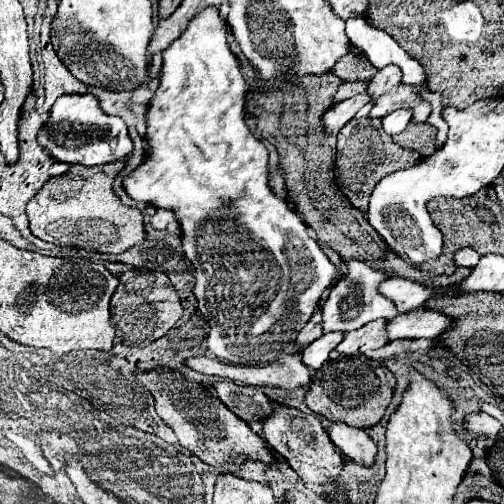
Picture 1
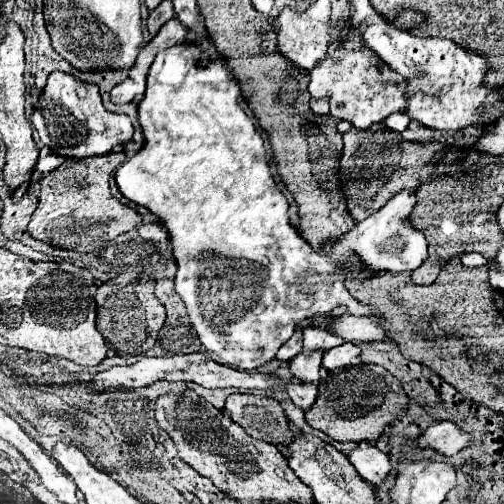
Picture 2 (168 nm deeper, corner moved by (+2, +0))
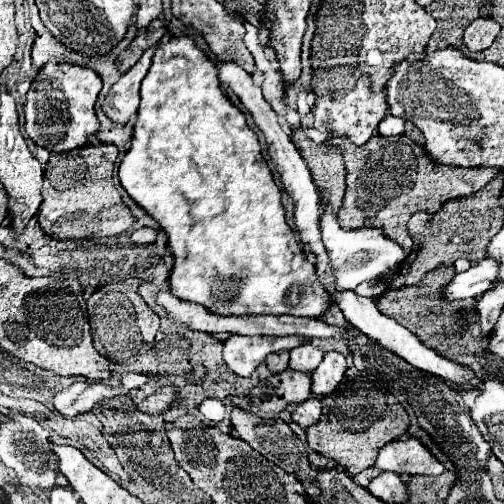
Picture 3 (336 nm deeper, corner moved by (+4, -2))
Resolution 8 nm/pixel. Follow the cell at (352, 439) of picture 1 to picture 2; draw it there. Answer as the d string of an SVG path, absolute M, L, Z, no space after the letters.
M355 446L347 458L361 474L361 478L365 478L373 486L383 484L391 472L389 456L375 446Z

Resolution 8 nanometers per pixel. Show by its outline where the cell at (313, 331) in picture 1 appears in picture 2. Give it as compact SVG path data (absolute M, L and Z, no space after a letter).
M297 328L295 330L295 334L279 348L279 352L277 352L277 360L285 360L285 362L289 362L291 358L295 358L299 352L301 352L301 334L303 334L303 330L301 328Z

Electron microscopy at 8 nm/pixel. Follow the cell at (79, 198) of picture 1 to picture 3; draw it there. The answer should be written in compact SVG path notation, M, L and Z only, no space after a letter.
M99 144L85 146L71 152L51 154L45 166L45 182L41 188L43 202L37 212L41 230L51 238L63 238L73 228L83 230L89 236L115 236L129 230L135 224L135 216L123 204L113 184L113 168L117 160L117 146Z

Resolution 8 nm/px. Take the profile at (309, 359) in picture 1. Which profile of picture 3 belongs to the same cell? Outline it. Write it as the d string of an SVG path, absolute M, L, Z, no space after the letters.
M291 368L269 376L261 386L249 394L263 412L275 416L295 402L303 402L311 396L311 376L307 372L295 372Z

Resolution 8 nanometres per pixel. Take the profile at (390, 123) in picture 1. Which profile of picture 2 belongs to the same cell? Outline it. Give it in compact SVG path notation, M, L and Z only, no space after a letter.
M401 112L401 114L391 114L389 118L385 118L385 126L387 128L391 128L391 130L395 130L395 132L403 132L407 126L409 126L409 116L405 114L405 112Z

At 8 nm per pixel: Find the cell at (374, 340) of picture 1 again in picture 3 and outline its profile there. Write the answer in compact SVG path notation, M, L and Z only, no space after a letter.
M327 352L323 362L319 364L319 368L315 368L315 372L311 372L313 394L319 398L323 398L325 394L331 394L343 380L345 370L347 370L345 356L339 352Z

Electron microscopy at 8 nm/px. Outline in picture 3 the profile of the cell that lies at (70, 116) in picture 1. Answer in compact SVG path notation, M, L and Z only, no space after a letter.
M47 62L33 80L25 102L25 132L49 152L69 152L89 144L89 138L99 134L101 122L95 114L101 78L83 66L67 62Z

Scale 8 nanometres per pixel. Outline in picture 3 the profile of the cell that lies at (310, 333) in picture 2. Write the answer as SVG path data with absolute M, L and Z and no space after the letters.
M303 342L299 348L291 350L291 360L289 366L293 370L301 370L301 372L313 372L319 362L323 360L323 350L317 348L311 342Z

